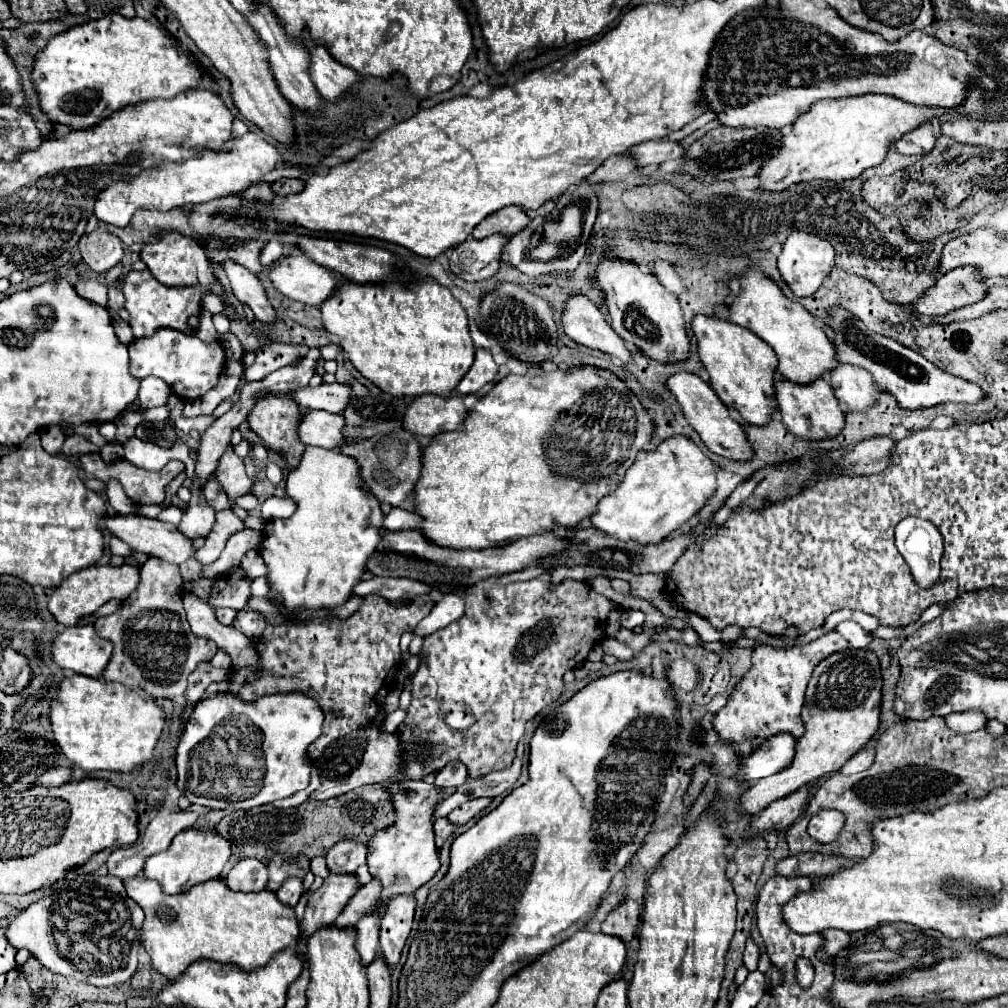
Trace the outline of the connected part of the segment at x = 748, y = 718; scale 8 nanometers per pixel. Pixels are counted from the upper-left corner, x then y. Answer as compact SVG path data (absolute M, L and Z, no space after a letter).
M825 633L811 643L793 645L789 649L773 649L767 645L755 647L753 667L735 685L727 705L719 709L713 717L713 729L717 731L719 739L731 743L733 751L739 757L745 757L753 753L771 735L789 733L795 739L801 737L805 727L799 711L803 707L809 677L819 661L823 661L831 653L845 651L847 645L849 643L839 633Z

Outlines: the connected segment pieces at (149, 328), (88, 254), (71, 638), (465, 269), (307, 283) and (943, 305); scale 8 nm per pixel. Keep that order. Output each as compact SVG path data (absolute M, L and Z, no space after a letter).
M147 269L129 271L123 279L125 309L129 311L129 325L137 339L151 337L157 329L171 327L183 333L195 333L197 321L201 315L201 299L209 293L207 285L189 285L189 287L167 287L161 285Z
M91 231L81 237L79 251L83 261L97 273L107 273L123 257L123 243L109 231Z
M93 623L87 625L79 625L79 627L69 627L65 631L61 631L59 635L53 637L51 641L51 659L57 667L65 669L65 671L73 671L79 675L87 675L87 677L99 677L101 671L105 669L105 665L111 659L111 651L113 645L109 641L103 641L95 629Z
M493 235L483 241L473 241L469 237L467 241L463 241L453 249L449 259L451 271L465 281L489 279L501 267L499 257L507 241L509 237L503 239L501 235Z
M291 255L279 265L271 267L271 283L289 299L319 307L335 289L341 279L327 267L311 261L307 255Z
M955 269L941 275L933 287L929 287L919 301L913 305L915 317L935 317L945 315L965 305L977 303L985 295L985 281L979 277L977 269Z

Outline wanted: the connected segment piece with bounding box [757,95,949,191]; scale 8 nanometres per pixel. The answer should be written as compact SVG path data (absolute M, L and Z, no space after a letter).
M859 95L817 101L809 107L809 111L797 117L791 131L783 137L781 149L757 171L759 189L785 191L789 185L813 179L845 181L859 177L865 169L877 167L885 159L889 145L895 139L915 129L923 121L943 113L949 113L949 109L915 107L887 95Z

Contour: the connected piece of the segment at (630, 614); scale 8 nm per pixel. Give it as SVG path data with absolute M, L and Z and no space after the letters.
M623 611L623 619L621 619L621 627L633 629L637 625L643 625L645 621L645 613L641 611Z

